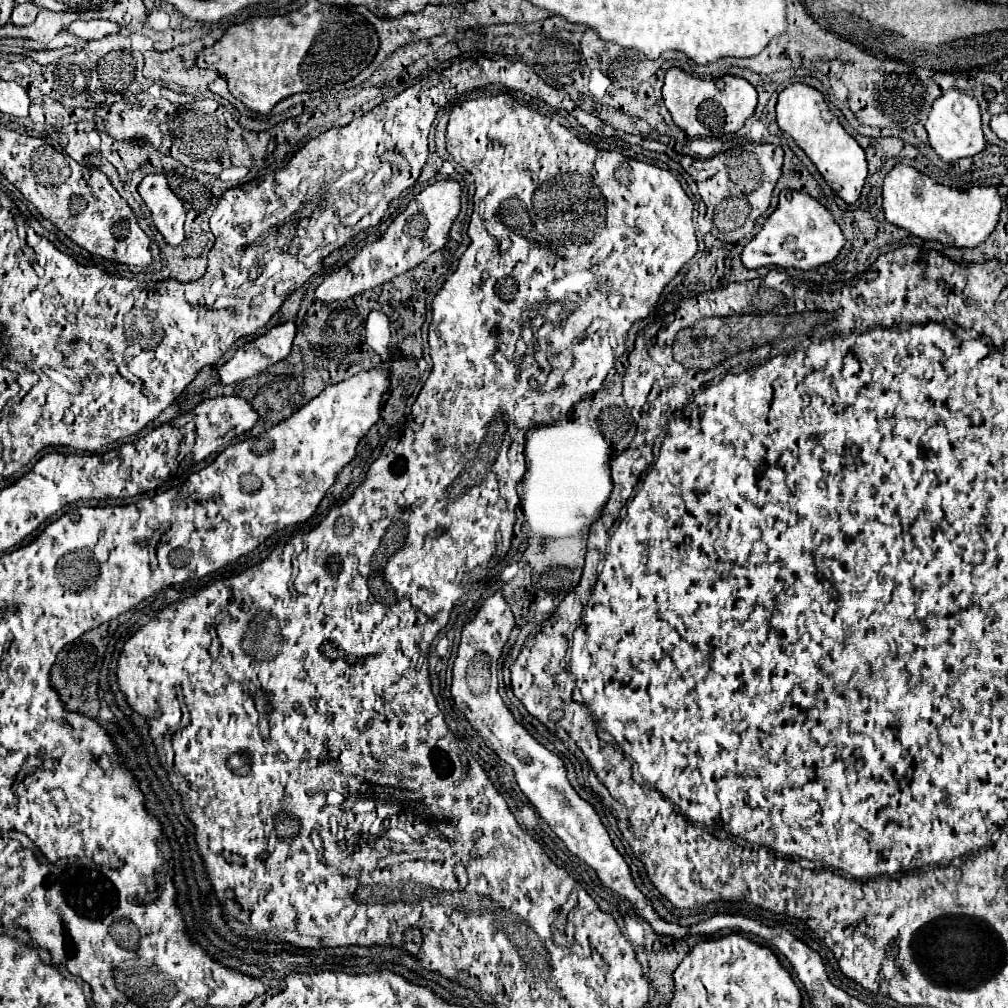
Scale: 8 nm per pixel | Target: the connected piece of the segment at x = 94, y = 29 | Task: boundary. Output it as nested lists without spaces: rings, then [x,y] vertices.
[[[89,20],[89,22],[73,22],[67,28],[63,28],[63,32],[79,36],[83,40],[97,40],[103,38],[107,34],[119,32],[121,26],[115,22],[107,22],[107,20]]]

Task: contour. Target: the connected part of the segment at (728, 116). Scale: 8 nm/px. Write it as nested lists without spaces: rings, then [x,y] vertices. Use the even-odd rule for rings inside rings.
[[[669,68],[665,72],[663,84],[663,100],[667,110],[671,112],[673,122],[689,136],[723,136],[737,132],[747,118],[753,116],[757,106],[755,88],[739,76],[725,74],[715,80],[701,80],[689,76],[681,68]]]

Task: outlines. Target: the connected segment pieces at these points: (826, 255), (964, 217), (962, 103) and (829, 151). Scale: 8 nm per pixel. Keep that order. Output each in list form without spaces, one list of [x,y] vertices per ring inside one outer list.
[[[783,190],[779,194],[779,204],[775,212],[763,222],[759,234],[745,244],[741,262],[747,270],[757,270],[765,266],[811,270],[831,262],[839,254],[843,244],[845,236],[841,234],[841,228],[835,224],[831,212],[823,204],[819,204],[805,192]]]
[[[897,164],[883,180],[883,214],[893,226],[899,226],[913,236],[937,240],[943,246],[973,248],[995,230],[999,220],[1001,198],[993,186],[973,186],[965,190],[941,186],[929,176],[907,164]]]
[[[957,90],[945,92],[939,100],[933,102],[927,122],[925,122],[925,130],[929,134],[931,148],[941,156],[943,162],[953,162],[953,160],[959,160],[965,156],[975,156],[985,148],[979,106],[973,98],[969,98]]]
[[[805,84],[787,86],[777,100],[777,124],[797,142],[807,158],[811,158],[823,180],[839,198],[843,198],[847,204],[853,204],[859,198],[867,178],[865,152],[855,138],[843,130],[837,116],[827,108],[819,90]]]

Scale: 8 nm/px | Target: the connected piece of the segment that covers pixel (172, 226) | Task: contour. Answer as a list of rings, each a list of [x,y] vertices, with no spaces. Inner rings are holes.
[[[149,174],[137,186],[139,196],[151,212],[151,220],[167,244],[179,246],[185,238],[185,210],[181,200],[171,192],[165,176]]]

